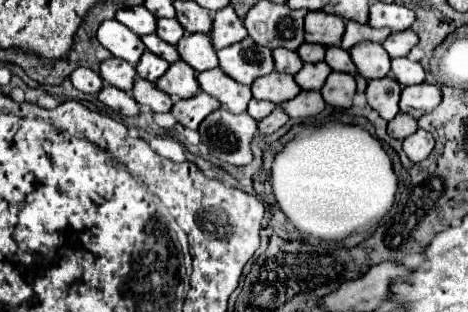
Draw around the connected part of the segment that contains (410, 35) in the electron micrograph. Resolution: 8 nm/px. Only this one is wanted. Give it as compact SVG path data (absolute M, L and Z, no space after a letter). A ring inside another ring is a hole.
M398 31L398 33L390 33L390 37L382 43L382 47L386 49L386 53L390 57L406 57L408 51L418 43L416 33L414 31Z

